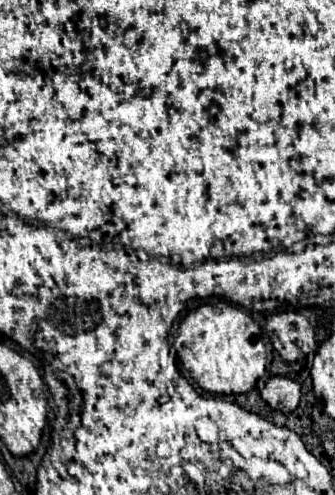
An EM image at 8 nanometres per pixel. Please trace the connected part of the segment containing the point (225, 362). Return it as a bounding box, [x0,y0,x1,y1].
[174,300,267,394]

